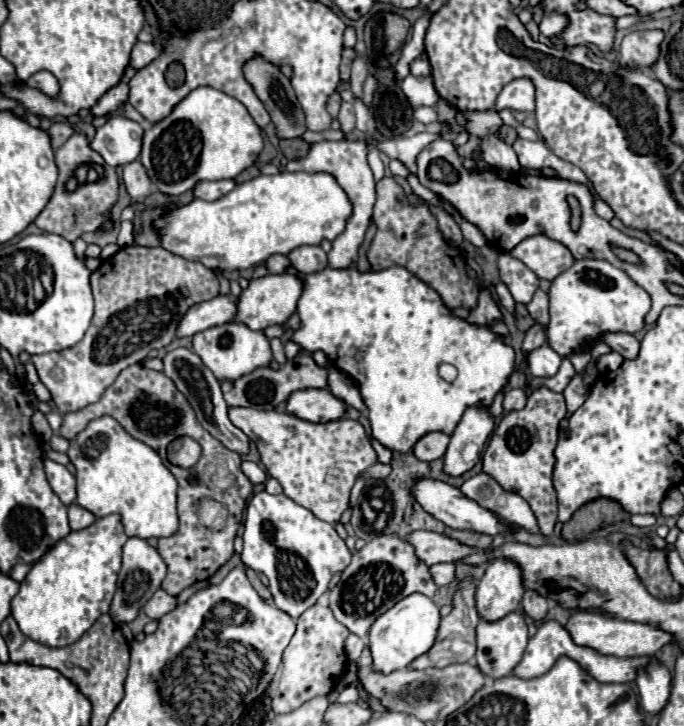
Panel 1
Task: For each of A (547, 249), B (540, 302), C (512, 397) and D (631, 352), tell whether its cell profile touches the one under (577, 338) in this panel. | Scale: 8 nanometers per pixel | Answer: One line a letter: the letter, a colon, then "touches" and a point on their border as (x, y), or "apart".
A: touches (563, 270)
B: touches (548, 311)
C: apart
D: touches (615, 332)

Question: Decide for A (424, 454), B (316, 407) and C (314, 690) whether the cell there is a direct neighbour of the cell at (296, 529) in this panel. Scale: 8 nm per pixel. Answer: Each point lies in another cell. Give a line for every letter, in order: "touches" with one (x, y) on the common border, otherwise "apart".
A: apart
B: apart
C: touches (308, 609)

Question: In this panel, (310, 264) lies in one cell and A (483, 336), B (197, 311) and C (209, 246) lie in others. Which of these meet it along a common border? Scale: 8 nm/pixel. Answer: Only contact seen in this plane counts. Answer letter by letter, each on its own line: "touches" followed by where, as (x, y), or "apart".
A: touches (313, 272)
B: apart
C: touches (303, 245)

